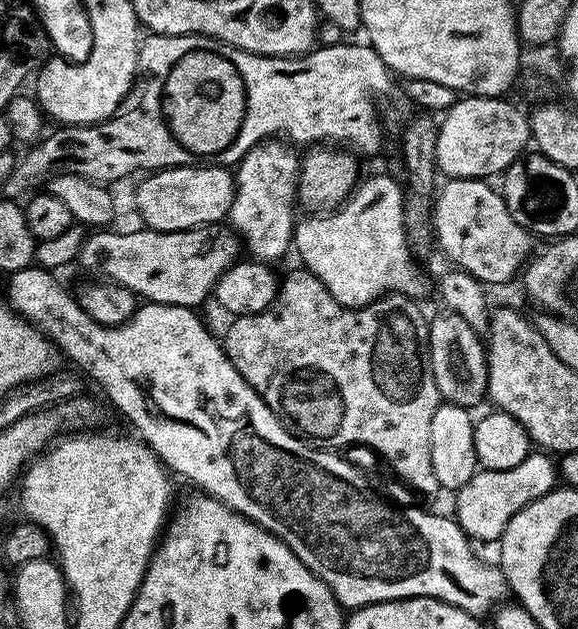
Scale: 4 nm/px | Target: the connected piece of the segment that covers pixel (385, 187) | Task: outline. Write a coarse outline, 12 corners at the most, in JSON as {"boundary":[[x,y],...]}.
{"boundary":[[361,181],[293,251],[345,308],[431,291],[403,187]]}

